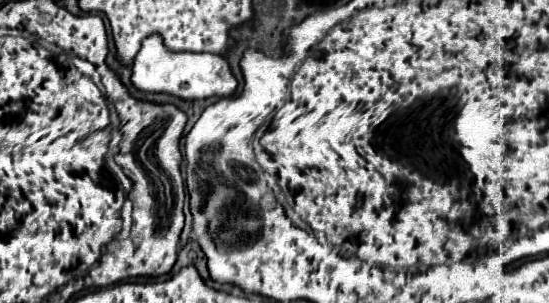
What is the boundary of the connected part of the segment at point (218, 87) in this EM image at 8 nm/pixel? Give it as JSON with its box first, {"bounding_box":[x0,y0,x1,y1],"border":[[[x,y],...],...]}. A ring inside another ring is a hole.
{"bounding_box":[131,35,237,101],"border":[[[157,35],[143,41],[143,47],[137,53],[137,67],[133,65],[131,83],[141,93],[167,93],[183,101],[231,97],[237,91],[237,79],[225,57],[215,53],[171,53]]]}

